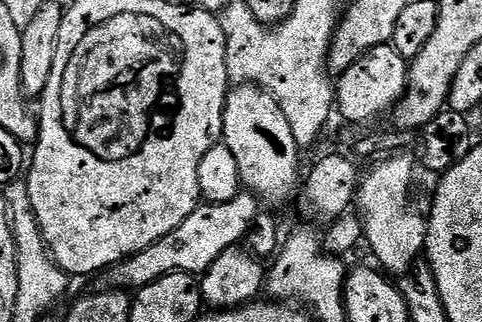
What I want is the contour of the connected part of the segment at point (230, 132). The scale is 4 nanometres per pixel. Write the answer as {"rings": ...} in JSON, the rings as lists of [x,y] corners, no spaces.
{"rings":[[[239,84],[231,87],[230,91],[226,94],[226,105],[224,106],[224,122],[222,123],[222,138],[221,143],[228,146],[228,150],[232,150],[232,154],[236,154],[236,166],[240,166],[240,178],[242,179],[243,191],[238,193],[232,202],[220,202],[219,204],[207,204],[205,202],[199,203],[198,208],[192,214],[188,214],[188,218],[184,218],[184,222],[180,222],[180,226],[176,226],[176,230],[172,230],[172,234],[164,234],[164,238],[160,238],[160,242],[156,242],[152,246],[148,246],[144,250],[140,250],[134,256],[129,256],[127,260],[122,260],[119,264],[115,264],[113,268],[109,269],[108,277],[115,289],[118,290],[137,290],[148,286],[152,282],[156,282],[160,278],[164,278],[168,274],[173,272],[189,272],[191,274],[201,274],[210,269],[212,262],[216,262],[216,258],[220,258],[220,254],[224,254],[224,250],[241,245],[245,241],[247,232],[250,231],[250,227],[254,225],[254,219],[260,214],[260,208],[258,208],[258,200],[254,196],[249,196],[248,192],[255,192],[258,196],[263,196],[266,200],[286,200],[290,195],[295,192],[300,184],[300,176],[298,180],[298,155],[300,155],[300,149],[296,138],[292,138],[292,126],[288,126],[288,118],[284,118],[284,114],[280,110],[280,106],[276,102],[276,98],[272,98],[272,94],[268,94],[263,88],[258,88],[255,84]]]}

